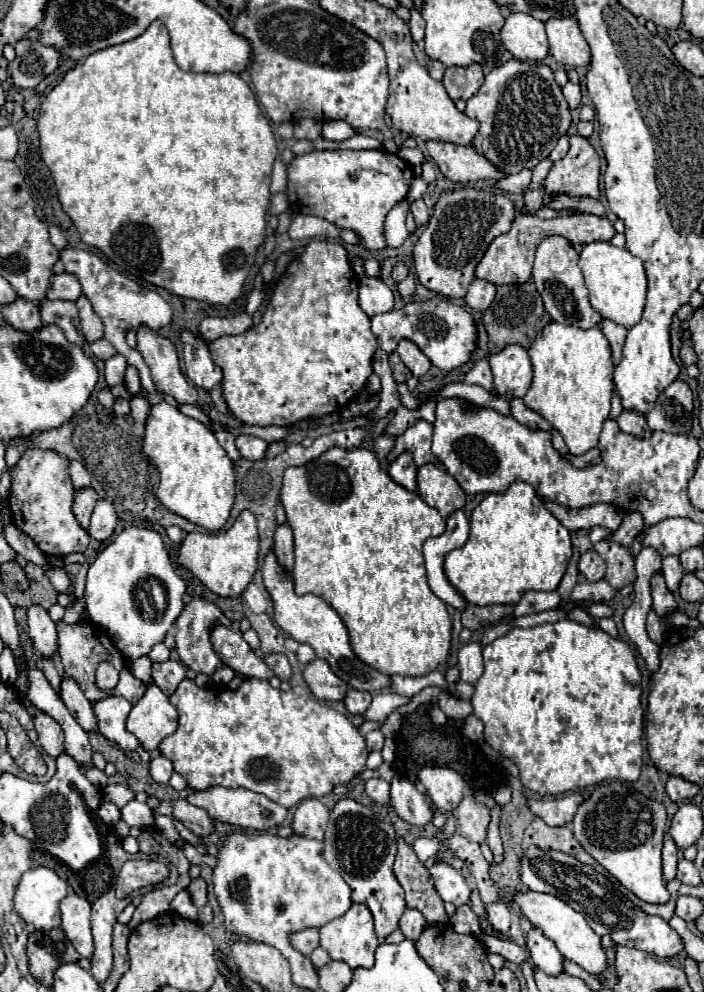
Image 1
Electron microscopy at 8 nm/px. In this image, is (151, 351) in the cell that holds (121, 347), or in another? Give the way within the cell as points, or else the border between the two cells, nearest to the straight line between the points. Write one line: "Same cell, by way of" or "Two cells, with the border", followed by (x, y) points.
Two cells, with the border (136, 350), (137, 353), (142, 355), (144, 362), (148, 365), (152, 380), (158, 390), (173, 396), (178, 402), (199, 407)

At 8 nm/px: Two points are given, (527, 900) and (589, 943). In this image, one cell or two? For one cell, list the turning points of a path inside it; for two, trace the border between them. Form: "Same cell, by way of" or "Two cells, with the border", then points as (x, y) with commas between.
Same cell, by way of (556, 915)

